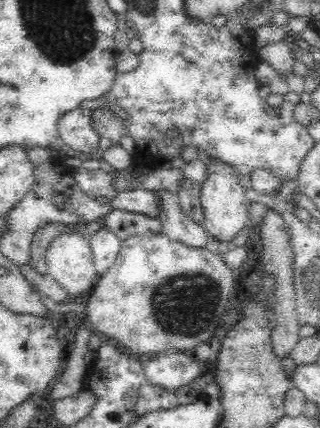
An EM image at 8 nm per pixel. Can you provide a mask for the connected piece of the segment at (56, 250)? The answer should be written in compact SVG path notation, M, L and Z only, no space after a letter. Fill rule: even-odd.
M66 232L56 236L45 254L47 275L60 284L69 297L91 290L98 280L88 236Z

